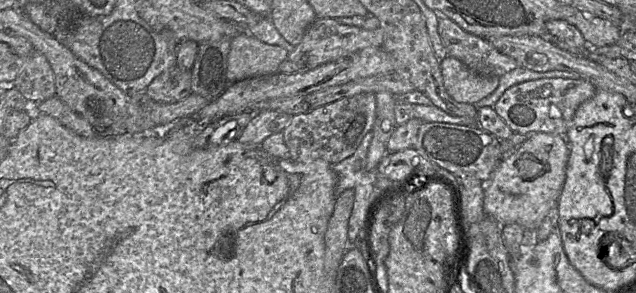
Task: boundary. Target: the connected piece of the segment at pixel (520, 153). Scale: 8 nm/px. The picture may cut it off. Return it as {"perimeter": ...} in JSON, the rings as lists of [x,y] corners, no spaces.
{"perimeter":[[[536,133],[528,138],[523,144],[504,157],[488,181],[482,181],[485,214],[500,225],[517,223],[525,228],[537,230],[550,208],[558,203],[566,179],[568,158],[569,146],[563,135]]]}

